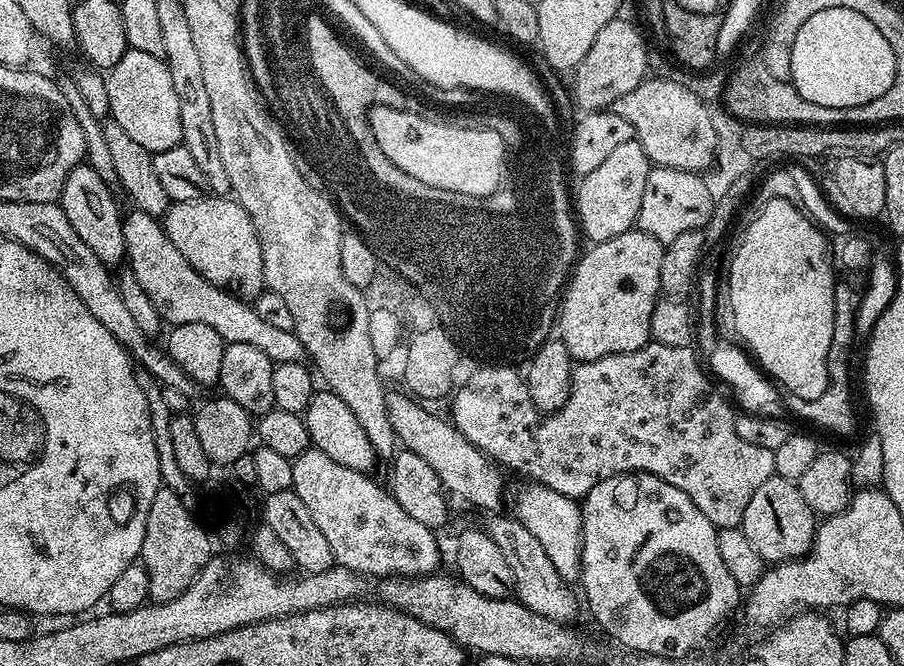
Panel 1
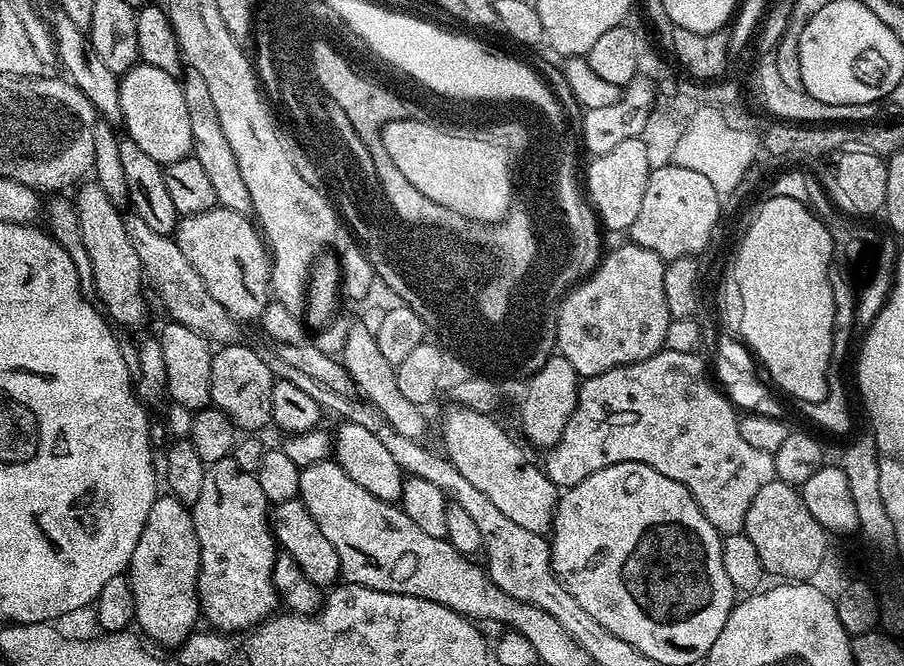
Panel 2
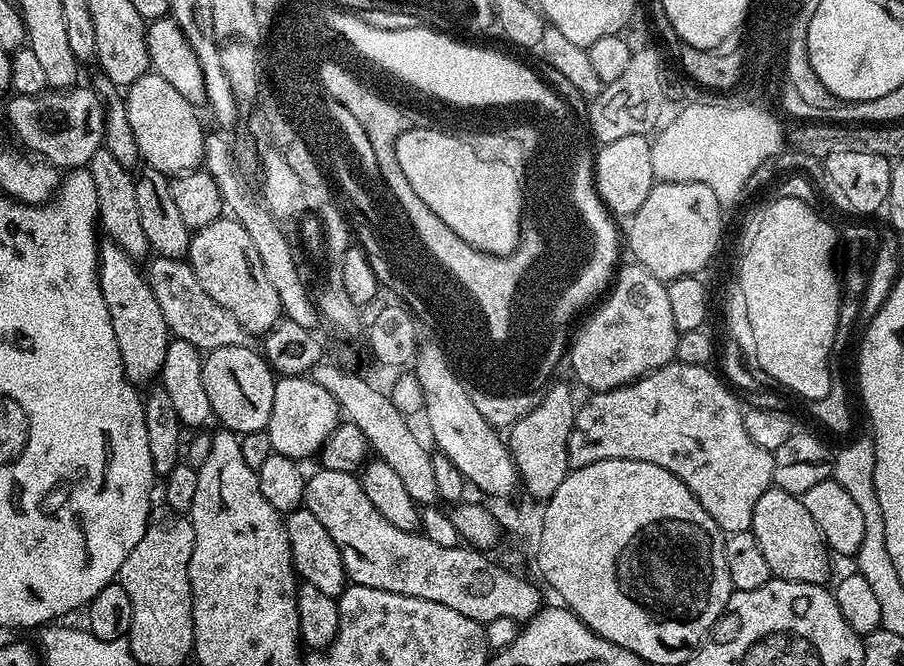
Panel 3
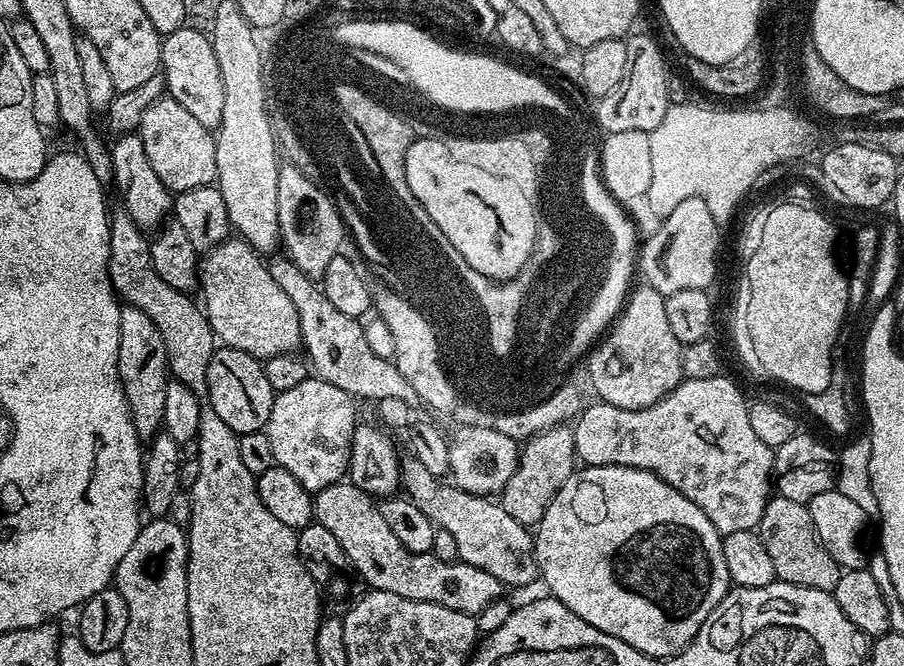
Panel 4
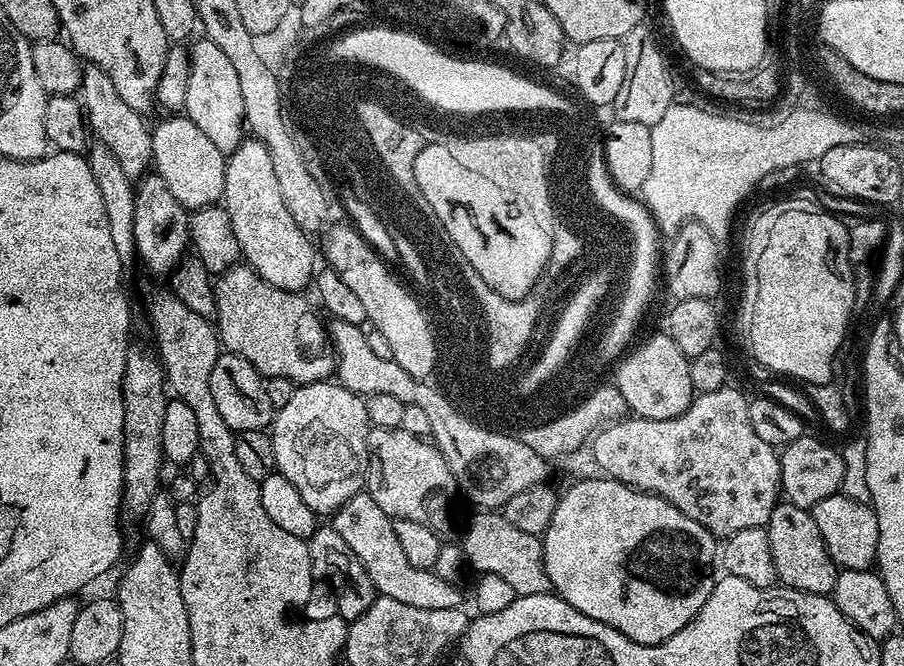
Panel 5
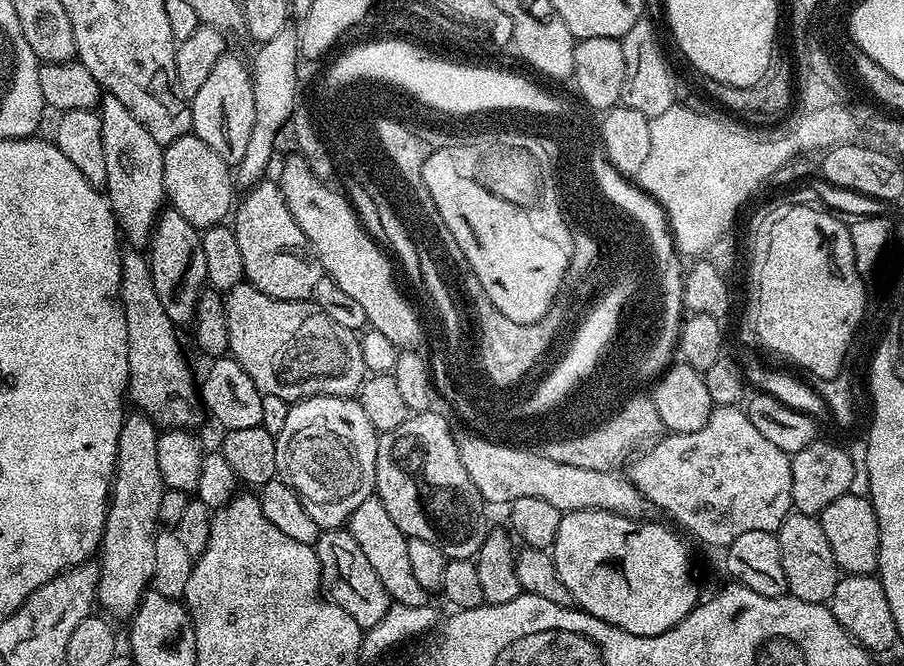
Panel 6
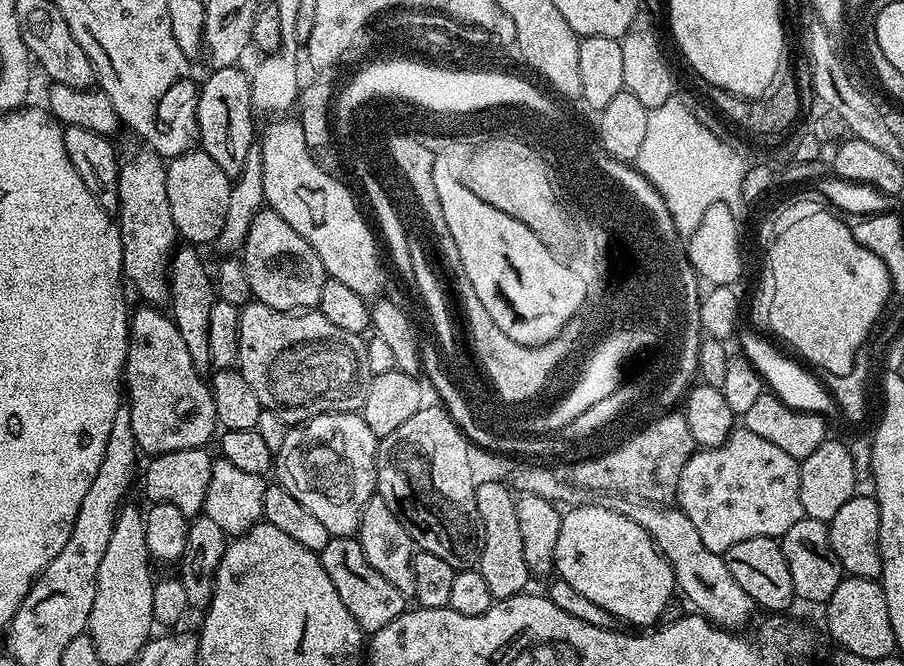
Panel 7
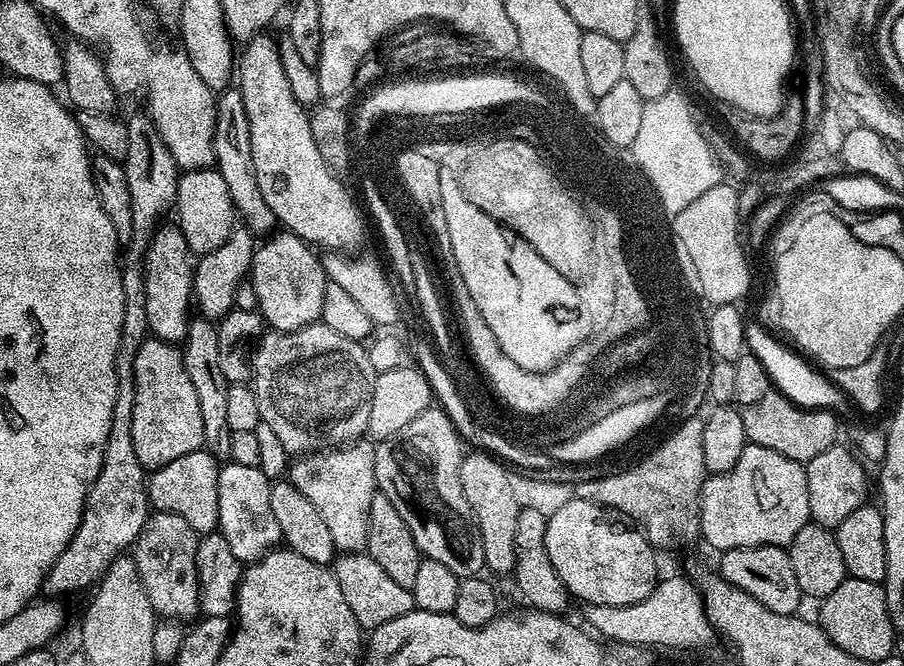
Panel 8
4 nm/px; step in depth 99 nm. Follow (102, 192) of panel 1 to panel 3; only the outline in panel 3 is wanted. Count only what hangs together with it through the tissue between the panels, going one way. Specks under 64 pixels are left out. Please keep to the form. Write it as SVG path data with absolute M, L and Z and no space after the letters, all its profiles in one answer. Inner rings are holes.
M111 242L99 245L100 289L106 298L106 310L110 310L110 326L114 326L114 338L118 338L118 354L122 354L124 376L133 386L148 386L159 377L162 362L166 362L166 350L170 333L158 299L154 296L141 265L131 260L119 246Z

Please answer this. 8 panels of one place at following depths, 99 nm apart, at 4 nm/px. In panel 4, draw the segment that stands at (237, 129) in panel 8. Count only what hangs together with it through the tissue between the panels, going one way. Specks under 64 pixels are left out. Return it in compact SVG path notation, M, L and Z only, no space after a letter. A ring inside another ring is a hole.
M191 26L174 30L174 34L163 37L160 62L167 95L177 100L193 118L198 118L202 126L206 126L209 130L219 129L222 122L222 108L226 106L226 90L224 75L214 54L211 39Z

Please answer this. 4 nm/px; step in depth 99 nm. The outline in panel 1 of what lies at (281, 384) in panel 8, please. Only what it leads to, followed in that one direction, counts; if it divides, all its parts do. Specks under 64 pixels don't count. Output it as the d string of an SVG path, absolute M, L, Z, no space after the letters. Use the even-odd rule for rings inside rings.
M210 194L198 202L169 203L162 217L164 233L178 246L182 258L202 278L241 298L255 298L265 291L262 246L250 214L235 198Z

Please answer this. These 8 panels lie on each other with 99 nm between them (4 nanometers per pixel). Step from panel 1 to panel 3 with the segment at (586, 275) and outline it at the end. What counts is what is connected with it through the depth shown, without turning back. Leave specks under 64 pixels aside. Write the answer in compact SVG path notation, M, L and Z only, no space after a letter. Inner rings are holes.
M628 262L623 268L624 265L615 273L606 298L601 299L575 325L570 337L567 363L572 363L577 382L592 392L633 384L676 360L678 333L674 326L674 313L670 311L667 283L654 278L654 274L641 264Z

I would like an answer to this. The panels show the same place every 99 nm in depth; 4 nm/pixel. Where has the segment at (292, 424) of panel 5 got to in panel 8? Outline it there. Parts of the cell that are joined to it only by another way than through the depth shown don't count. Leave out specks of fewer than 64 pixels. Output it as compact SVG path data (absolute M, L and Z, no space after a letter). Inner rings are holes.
M361 438L343 446L308 450L291 461L286 478L316 507L334 537L337 553L364 552L368 547L368 511L377 492L374 474L374 444Z

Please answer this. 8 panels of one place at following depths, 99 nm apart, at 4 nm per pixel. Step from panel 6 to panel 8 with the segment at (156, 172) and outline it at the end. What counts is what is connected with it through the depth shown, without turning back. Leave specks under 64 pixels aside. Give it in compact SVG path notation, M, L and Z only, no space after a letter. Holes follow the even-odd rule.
M161 223L156 229L150 242L148 257L144 263L144 305L146 306L146 322L148 331L155 339L165 340L167 344L179 345L188 333L188 321L190 309L193 307L192 298L192 270L194 267L193 257L188 250L188 243L182 234L182 230L175 223Z

